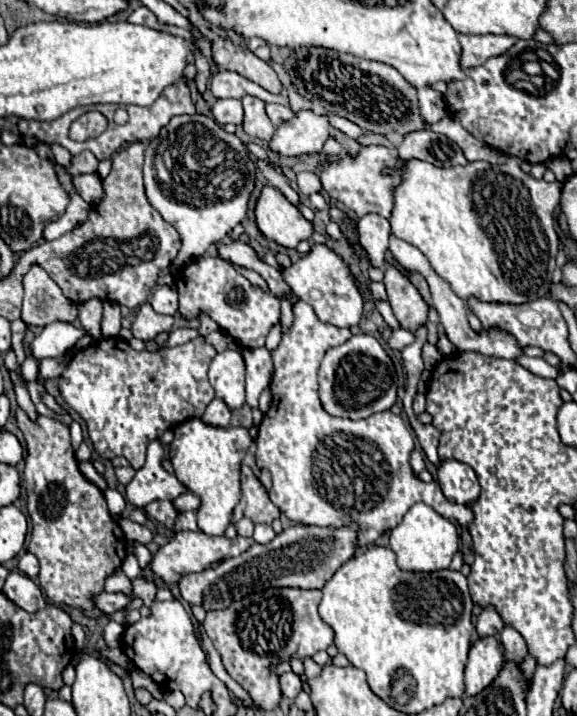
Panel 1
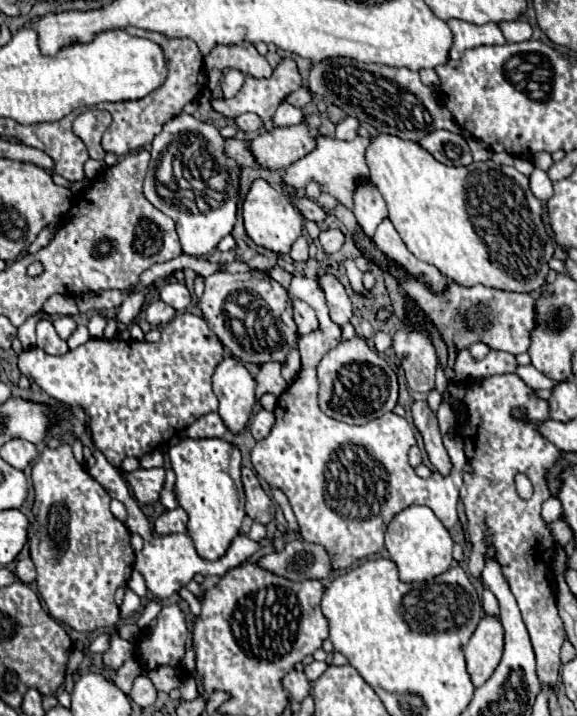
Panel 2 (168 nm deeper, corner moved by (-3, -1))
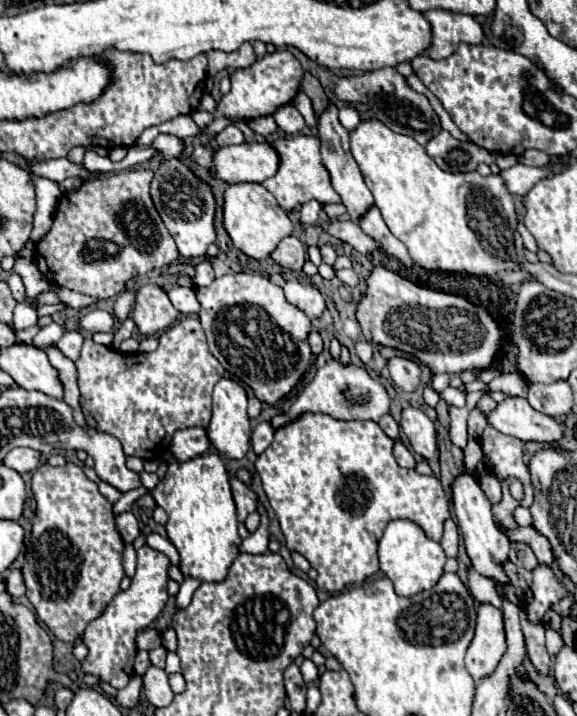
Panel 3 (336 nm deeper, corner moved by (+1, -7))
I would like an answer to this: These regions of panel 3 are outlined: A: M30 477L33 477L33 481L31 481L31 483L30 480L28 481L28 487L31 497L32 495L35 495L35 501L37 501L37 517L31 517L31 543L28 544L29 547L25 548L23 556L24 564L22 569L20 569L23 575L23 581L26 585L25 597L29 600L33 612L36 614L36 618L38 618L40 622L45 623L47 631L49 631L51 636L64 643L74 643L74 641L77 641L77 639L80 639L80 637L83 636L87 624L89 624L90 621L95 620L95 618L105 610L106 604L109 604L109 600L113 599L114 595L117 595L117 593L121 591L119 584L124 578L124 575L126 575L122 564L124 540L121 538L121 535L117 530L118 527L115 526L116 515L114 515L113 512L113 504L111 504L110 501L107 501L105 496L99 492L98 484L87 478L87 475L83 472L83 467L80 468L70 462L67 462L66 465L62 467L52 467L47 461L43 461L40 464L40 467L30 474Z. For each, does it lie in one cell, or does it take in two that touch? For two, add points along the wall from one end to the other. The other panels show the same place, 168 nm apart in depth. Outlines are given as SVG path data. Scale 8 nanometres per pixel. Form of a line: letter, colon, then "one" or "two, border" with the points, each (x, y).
A: one

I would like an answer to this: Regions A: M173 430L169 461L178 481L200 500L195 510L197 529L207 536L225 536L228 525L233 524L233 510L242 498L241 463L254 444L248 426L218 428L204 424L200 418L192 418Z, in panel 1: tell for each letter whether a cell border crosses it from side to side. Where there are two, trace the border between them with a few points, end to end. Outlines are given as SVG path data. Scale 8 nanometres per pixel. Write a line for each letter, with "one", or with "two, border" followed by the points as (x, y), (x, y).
A: one

